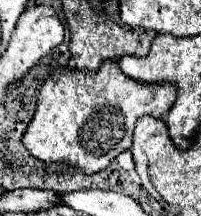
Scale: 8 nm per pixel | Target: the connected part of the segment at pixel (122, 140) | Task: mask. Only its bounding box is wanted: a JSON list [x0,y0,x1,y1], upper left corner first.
[22,61,176,173]

